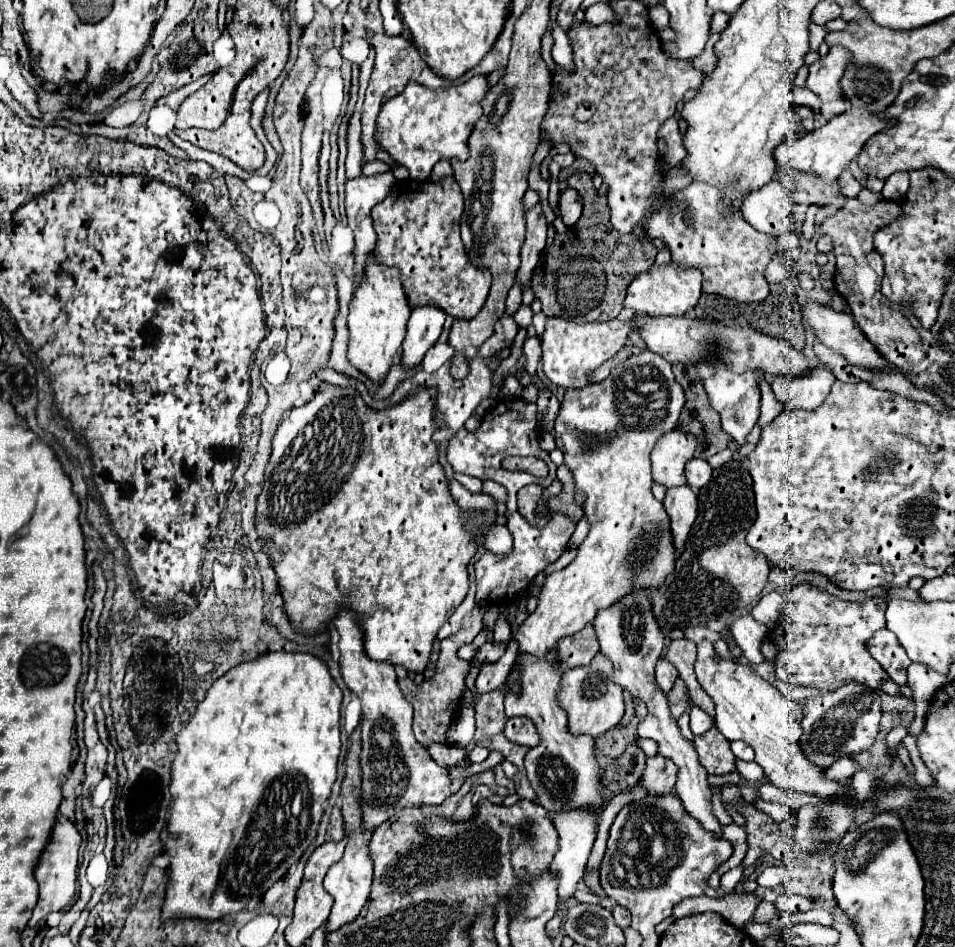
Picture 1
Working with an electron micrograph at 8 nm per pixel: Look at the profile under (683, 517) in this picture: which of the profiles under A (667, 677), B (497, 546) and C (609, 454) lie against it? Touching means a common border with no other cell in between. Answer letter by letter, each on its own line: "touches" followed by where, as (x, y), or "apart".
A: apart
B: apart
C: touches (669, 530)

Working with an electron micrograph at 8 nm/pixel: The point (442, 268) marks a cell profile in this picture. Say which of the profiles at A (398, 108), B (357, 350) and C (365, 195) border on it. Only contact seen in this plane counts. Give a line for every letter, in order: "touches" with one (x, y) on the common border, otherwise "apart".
A: touches (419, 179)
B: touches (399, 278)
C: touches (372, 218)

